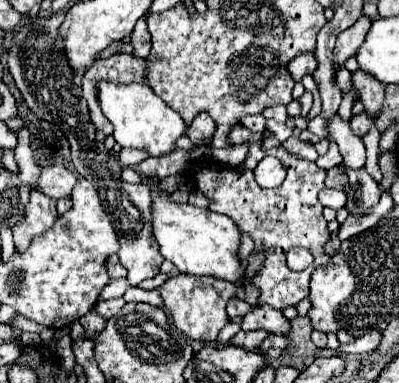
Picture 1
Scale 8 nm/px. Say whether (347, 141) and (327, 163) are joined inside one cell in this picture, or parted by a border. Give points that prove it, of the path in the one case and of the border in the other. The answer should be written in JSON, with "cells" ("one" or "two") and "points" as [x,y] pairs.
{"cells":"two","points":[[330,138],[333,138],[333,140],[337,143],[338,149],[340,150],[341,160],[343,160],[342,164]]}

